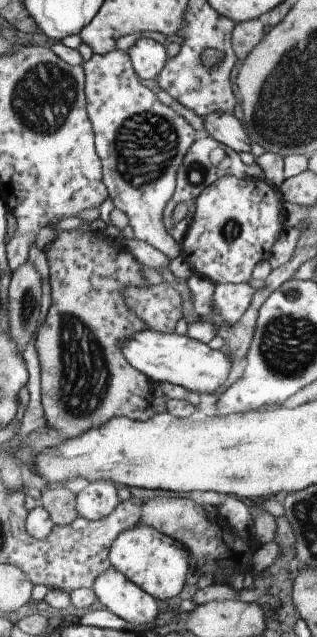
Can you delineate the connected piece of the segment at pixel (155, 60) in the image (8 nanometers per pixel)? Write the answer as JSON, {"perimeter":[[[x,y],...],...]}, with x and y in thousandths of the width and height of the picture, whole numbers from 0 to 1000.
{"perimeter":[[[442,55],[401,77],[420,111],[442,126],[486,122],[527,94],[521,74]]]}

